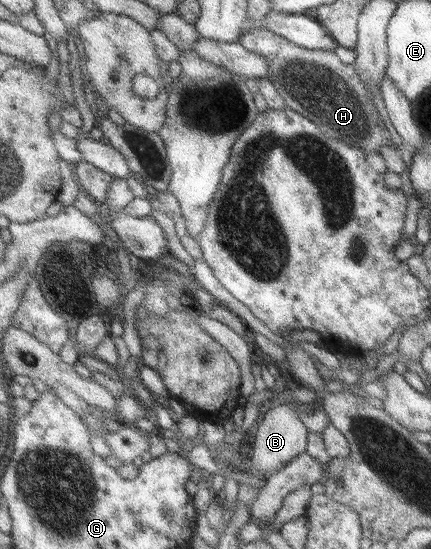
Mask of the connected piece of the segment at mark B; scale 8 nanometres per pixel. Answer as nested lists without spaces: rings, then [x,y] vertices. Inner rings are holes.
[[[294,404],[273,406],[265,417],[257,424],[253,436],[253,453],[250,458],[252,471],[270,477],[280,471],[285,464],[307,451],[309,443],[309,427],[306,427],[300,416],[301,410]]]

